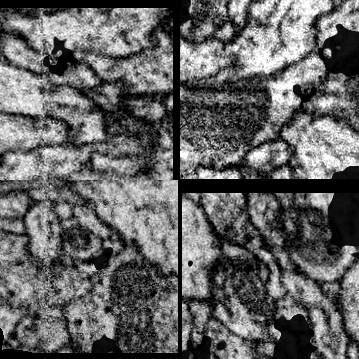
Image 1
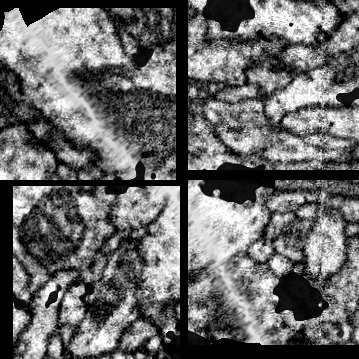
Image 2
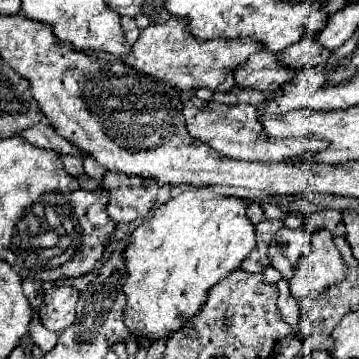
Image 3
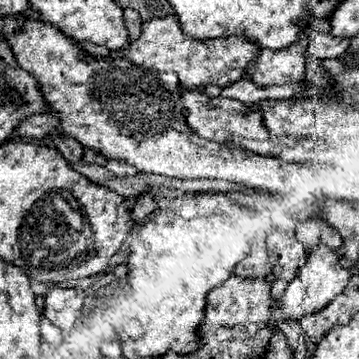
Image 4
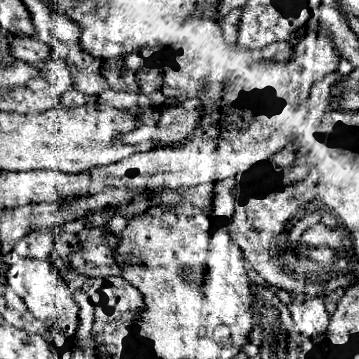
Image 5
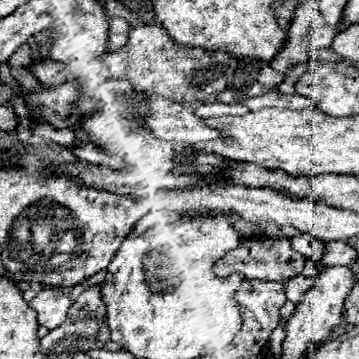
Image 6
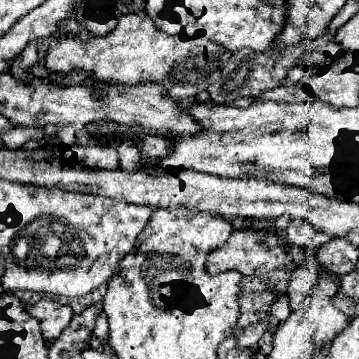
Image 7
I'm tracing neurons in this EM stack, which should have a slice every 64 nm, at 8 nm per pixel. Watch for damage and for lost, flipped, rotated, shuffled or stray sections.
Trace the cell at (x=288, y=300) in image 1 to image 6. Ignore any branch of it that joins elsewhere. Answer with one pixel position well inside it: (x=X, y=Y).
(x=51, y=305)

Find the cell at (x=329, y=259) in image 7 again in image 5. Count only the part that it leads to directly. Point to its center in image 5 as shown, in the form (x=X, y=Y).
(x=39, y=245)

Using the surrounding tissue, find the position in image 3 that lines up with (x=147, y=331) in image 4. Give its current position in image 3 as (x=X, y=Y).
(x=155, y=328)

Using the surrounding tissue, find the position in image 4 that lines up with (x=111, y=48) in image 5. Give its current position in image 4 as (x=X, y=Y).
(x=260, y=40)

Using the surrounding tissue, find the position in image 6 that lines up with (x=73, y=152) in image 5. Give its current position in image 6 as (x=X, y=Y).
(x=294, y=155)

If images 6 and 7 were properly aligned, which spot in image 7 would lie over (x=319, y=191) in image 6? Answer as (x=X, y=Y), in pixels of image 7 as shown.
(x=316, y=184)

